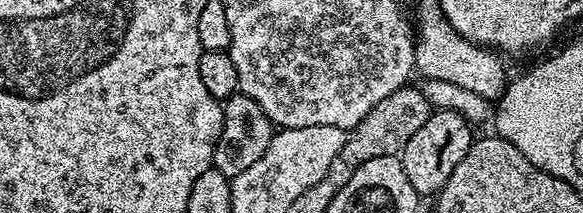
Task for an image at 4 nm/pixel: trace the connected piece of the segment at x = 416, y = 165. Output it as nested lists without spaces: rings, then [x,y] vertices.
[[[431,111],[428,122],[408,138],[408,142],[402,147],[400,159],[404,166],[404,174],[408,182],[412,182],[412,190],[416,190],[419,197],[433,197],[441,192],[442,187],[452,178],[452,170],[460,166],[464,154],[468,154],[472,143],[470,136],[472,124],[460,112]]]

